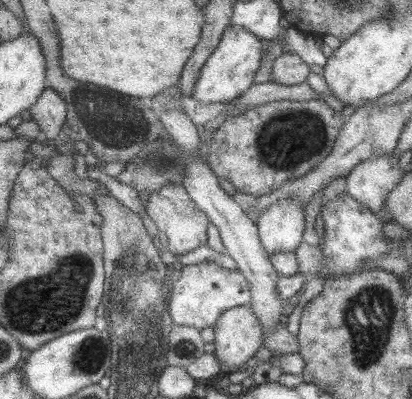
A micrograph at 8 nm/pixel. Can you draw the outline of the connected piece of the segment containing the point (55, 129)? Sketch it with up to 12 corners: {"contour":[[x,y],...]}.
{"contour":[[48,86],[28,112],[43,137],[61,134],[65,99]]}

